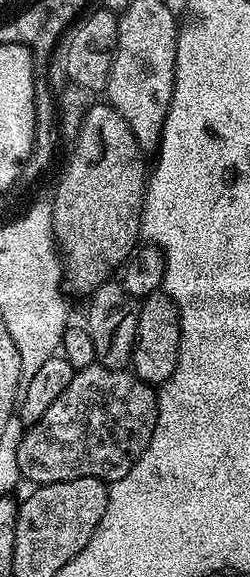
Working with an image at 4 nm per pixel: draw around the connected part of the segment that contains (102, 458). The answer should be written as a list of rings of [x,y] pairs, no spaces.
[[[99,363],[75,370],[70,379],[70,387],[66,387],[66,391],[62,391],[62,395],[54,399],[54,404],[46,411],[46,415],[42,415],[38,423],[25,428],[24,438],[18,447],[21,478],[25,482],[33,481],[31,484],[36,487],[83,477],[96,477],[105,483],[122,479],[122,475],[126,475],[126,471],[134,467],[134,463],[150,443],[157,404],[157,390],[131,371],[108,369]]]

